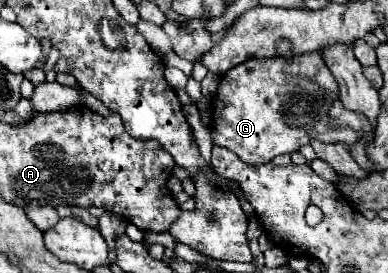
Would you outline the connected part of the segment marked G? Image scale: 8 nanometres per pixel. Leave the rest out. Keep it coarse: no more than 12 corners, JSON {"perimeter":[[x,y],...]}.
{"perimeter":[[321,52],[253,58],[223,74],[213,144],[247,164],[309,140],[353,144],[327,128],[337,94]]}

